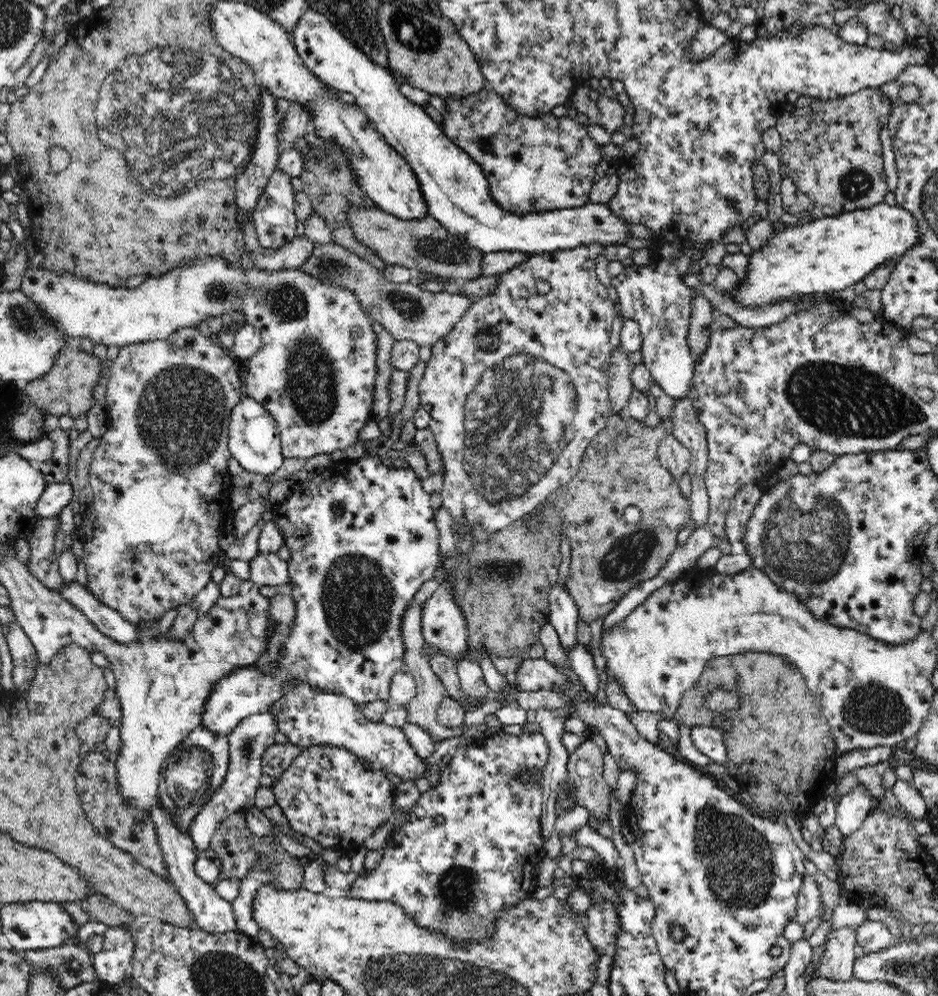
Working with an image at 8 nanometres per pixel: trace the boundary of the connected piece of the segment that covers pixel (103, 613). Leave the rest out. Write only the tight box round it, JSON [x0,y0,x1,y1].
[58,584,140,643]

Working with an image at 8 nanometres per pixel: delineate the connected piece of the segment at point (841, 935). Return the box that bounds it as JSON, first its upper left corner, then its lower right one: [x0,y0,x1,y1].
[816,926,857,980]

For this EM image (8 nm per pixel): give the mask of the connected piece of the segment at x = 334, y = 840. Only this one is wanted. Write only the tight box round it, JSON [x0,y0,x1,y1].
[271,745,395,856]

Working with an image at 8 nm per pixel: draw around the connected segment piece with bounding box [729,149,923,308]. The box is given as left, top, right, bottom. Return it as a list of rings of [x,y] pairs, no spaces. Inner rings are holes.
[[[766,149],[761,161],[770,174],[768,192],[768,219],[774,226],[774,234],[759,249],[753,249],[748,257],[747,277],[729,295],[734,302],[746,308],[764,308],[780,300],[790,300],[796,294],[824,294],[844,290],[879,268],[896,264],[908,249],[918,245],[920,230],[915,215],[897,204],[880,203],[867,209],[853,210],[831,217],[820,215],[818,219],[797,225],[779,223],[783,211],[781,197],[779,155]]]

